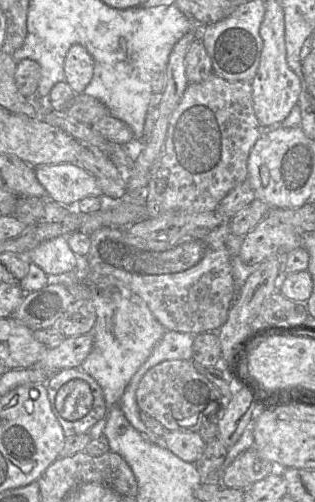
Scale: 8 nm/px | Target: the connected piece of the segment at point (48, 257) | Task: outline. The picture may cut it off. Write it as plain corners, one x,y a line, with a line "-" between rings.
58,236
41,243
25,257
49,277
68,273
77,268
79,262
79,257
73,253
65,236

